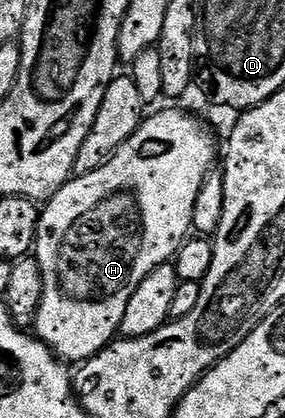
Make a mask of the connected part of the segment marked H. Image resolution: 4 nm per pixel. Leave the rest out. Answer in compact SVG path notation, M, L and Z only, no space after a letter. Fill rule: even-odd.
M163 109L160 113L153 114L152 117L150 114L137 132L105 164L97 167L97 171L89 171L89 175L80 177L72 176L71 180L66 181L42 206L39 214L39 234L35 236L33 256L43 271L44 288L39 310L35 312L33 318L33 329L40 340L47 342L55 350L57 357L69 363L72 363L71 361L82 363L88 361L90 357L97 356L104 347L116 340L121 330L121 319L125 319L125 307L129 307L129 299L133 299L133 291L137 291L139 284L156 267L170 262L192 232L193 207L197 203L197 195L201 191L203 180L206 179L208 173L212 172L211 163L214 159L216 162L217 153L215 157L213 141L197 118L190 117L189 114L182 113L179 109Z

